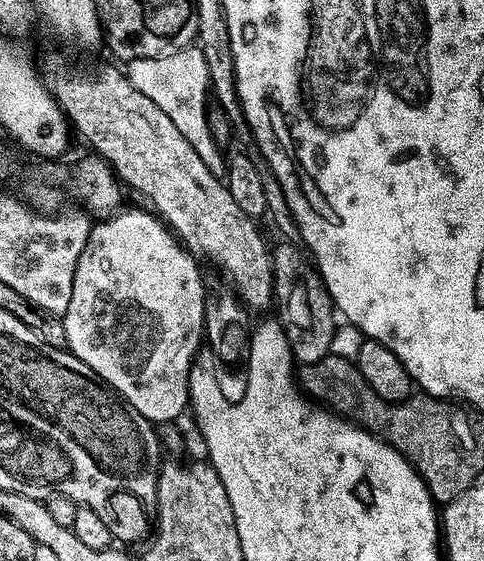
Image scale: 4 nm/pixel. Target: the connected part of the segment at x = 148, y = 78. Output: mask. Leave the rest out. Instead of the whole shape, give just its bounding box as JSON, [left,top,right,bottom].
[126,45,226,176]

